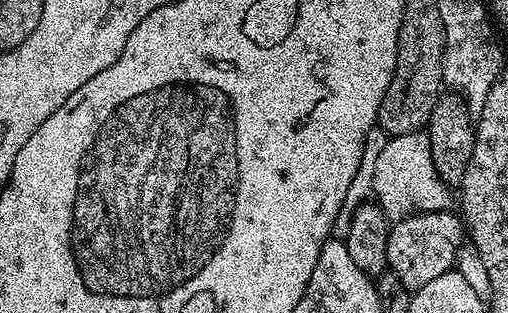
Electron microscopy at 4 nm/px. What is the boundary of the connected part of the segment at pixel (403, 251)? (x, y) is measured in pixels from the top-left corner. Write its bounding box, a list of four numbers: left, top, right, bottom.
[387,210,465,293]

